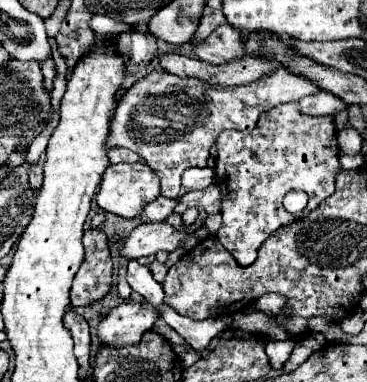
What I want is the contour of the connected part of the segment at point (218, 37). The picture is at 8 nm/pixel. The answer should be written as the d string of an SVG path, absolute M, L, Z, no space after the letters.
M228 23L214 29L204 43L192 41L192 45L194 45L194 53L202 61L210 61L210 63L226 63L232 59L240 59L244 53L240 31L232 29Z

